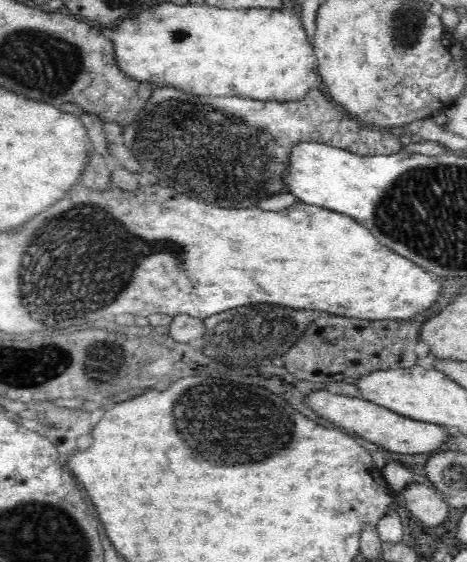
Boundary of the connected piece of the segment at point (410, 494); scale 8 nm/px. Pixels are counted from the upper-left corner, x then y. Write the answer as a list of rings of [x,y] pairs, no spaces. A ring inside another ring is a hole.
[[[411,483],[402,494],[411,514],[426,526],[437,527],[449,517],[450,507],[438,490],[424,484]]]

